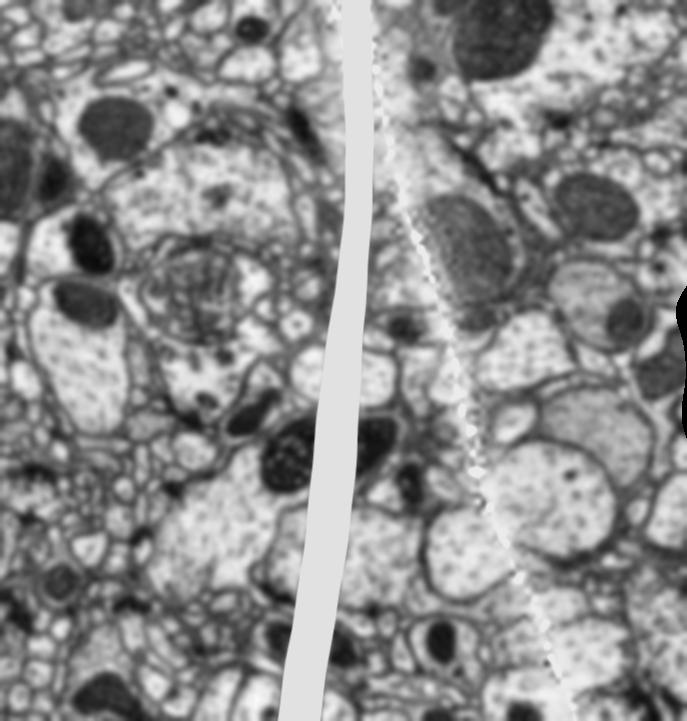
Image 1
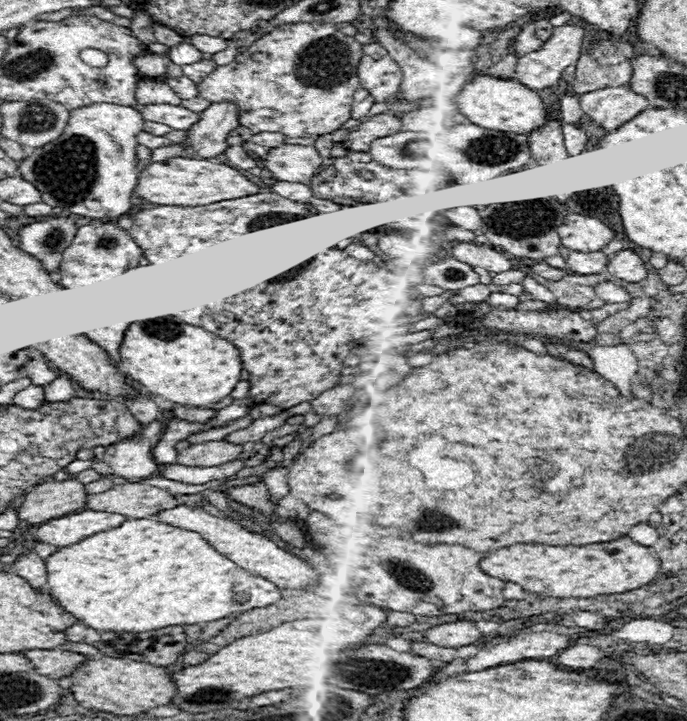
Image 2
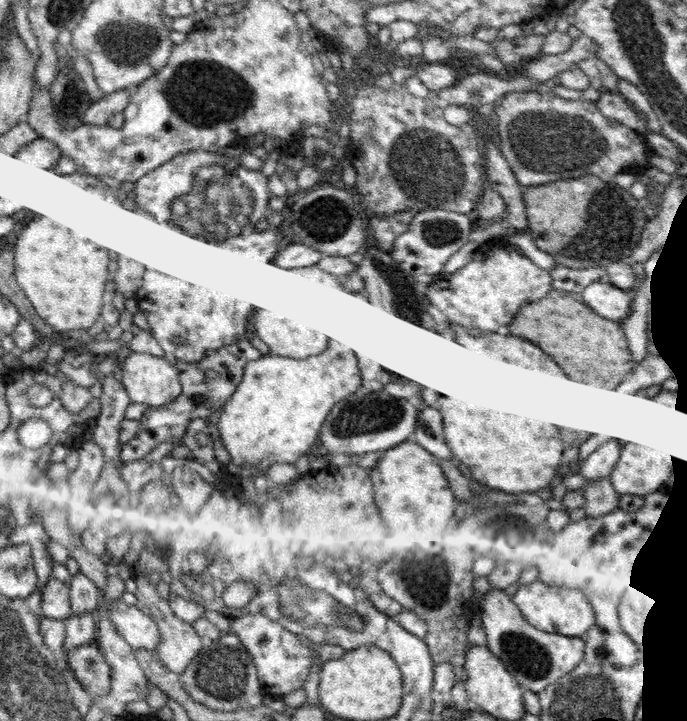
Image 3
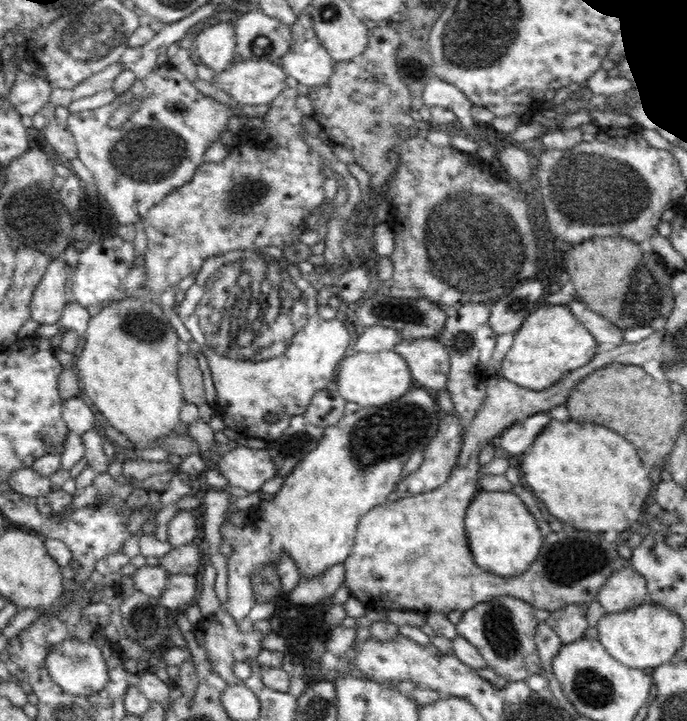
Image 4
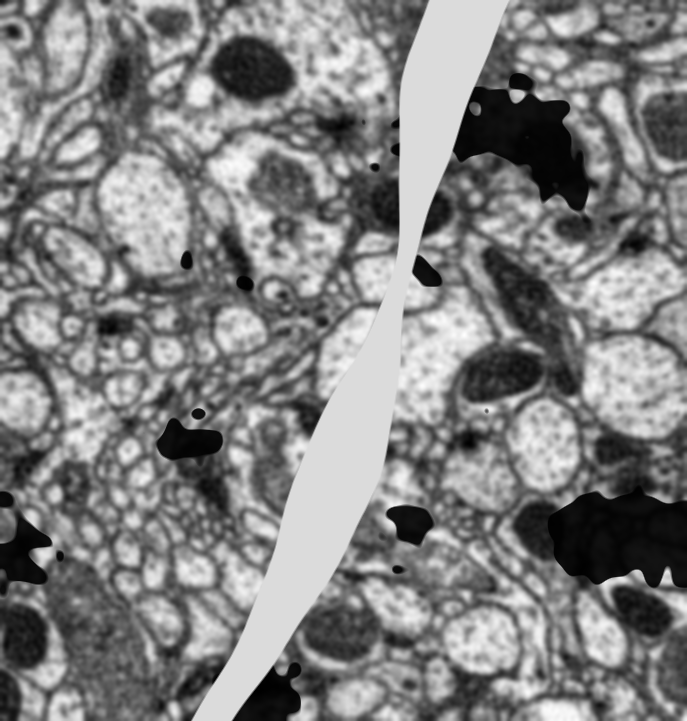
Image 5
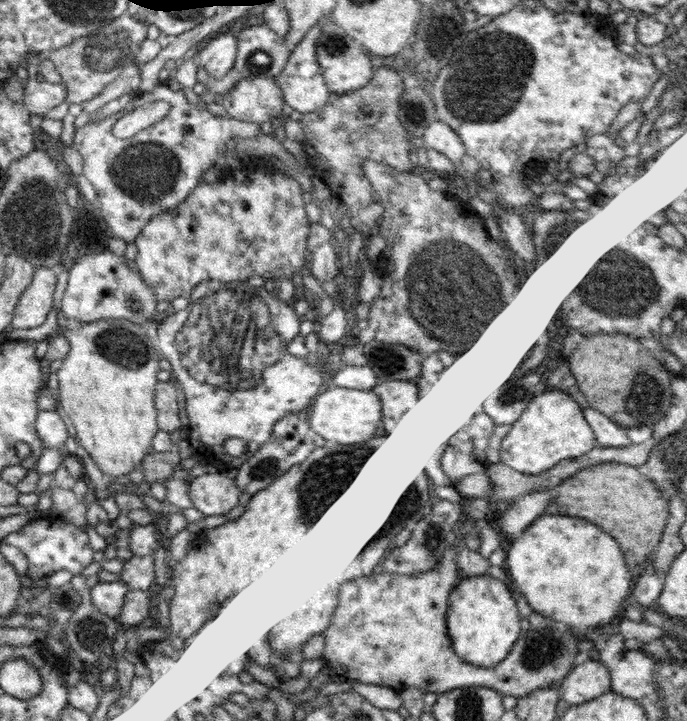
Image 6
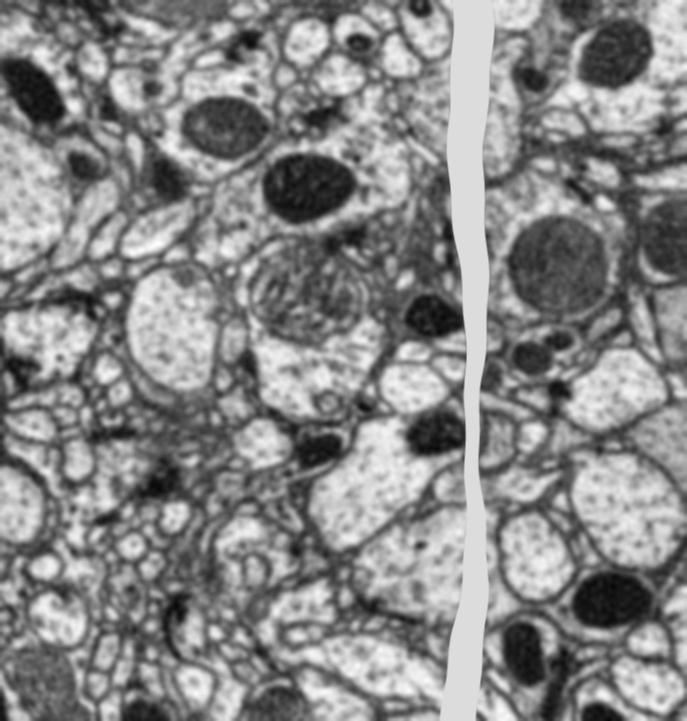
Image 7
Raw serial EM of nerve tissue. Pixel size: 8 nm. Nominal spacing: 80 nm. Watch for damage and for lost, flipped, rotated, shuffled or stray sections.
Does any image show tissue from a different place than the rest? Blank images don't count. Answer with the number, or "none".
2

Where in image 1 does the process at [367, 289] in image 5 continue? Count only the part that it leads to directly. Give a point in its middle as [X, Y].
[368, 380]

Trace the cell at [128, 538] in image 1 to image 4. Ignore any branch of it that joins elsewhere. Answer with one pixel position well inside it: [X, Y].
[181, 561]

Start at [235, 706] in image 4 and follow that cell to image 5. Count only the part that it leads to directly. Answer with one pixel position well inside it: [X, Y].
[190, 569]

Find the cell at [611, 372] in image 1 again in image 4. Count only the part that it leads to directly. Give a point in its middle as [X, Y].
[608, 336]

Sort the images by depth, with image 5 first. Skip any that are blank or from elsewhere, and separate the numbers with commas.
5, 3, 7, 4, 6, 1

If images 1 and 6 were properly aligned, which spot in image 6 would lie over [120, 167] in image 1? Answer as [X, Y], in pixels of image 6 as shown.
[152, 214]

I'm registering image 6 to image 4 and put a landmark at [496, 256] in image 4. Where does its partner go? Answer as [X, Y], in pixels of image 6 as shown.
[474, 308]

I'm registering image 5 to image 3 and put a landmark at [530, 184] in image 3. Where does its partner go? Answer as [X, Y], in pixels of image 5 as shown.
[670, 174]

